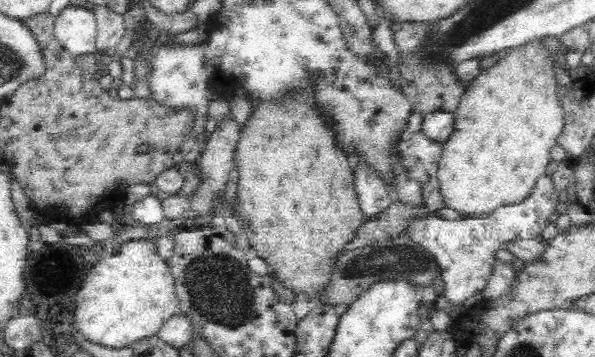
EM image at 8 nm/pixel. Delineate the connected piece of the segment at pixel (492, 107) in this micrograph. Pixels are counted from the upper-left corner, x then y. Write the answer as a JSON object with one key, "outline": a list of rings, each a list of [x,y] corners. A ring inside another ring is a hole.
{"outline":[[[538,39],[537,41],[527,43],[523,46],[511,48],[501,55],[500,60],[495,60],[493,66],[485,69],[483,68],[478,76],[465,87],[457,106],[452,110],[454,129],[443,144],[444,150],[437,176],[441,187],[441,193],[443,193],[443,197],[447,199],[449,208],[455,209],[461,212],[461,214],[465,214],[465,216],[478,217],[485,211],[493,210],[495,207],[519,202],[530,191],[537,177],[545,173],[549,162],[552,160],[550,158],[550,148],[556,145],[557,138],[561,136],[563,128],[565,128],[565,109],[563,109],[562,93],[560,85],[558,84],[559,76],[557,76],[557,74],[559,74],[561,58],[563,58],[568,51],[561,42],[559,42],[557,46],[549,46],[549,44],[543,44],[541,41],[541,39]]]}

